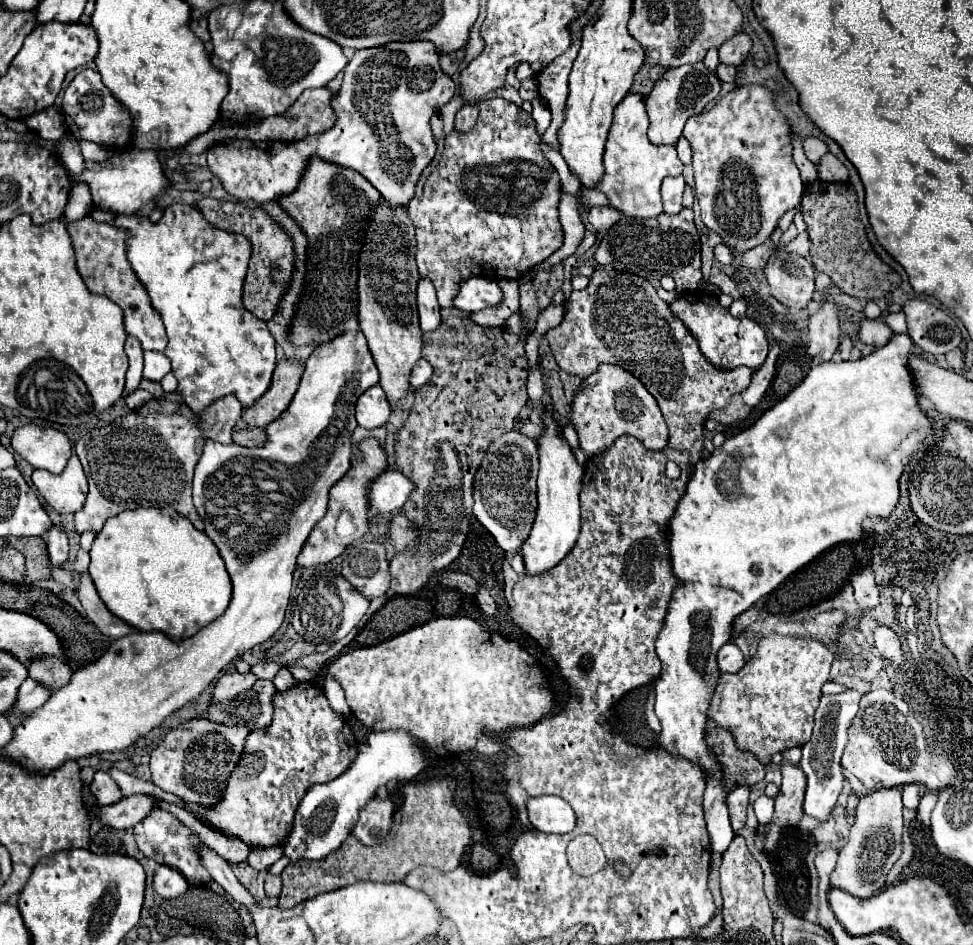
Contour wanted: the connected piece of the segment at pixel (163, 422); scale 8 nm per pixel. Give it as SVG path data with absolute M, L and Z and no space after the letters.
M178 391L170 393L170 399L166 395L152 399L144 407L130 411L124 417L118 417L110 425L102 429L92 429L88 435L80 437L76 443L76 453L84 465L86 477L88 477L88 497L84 507L74 515L74 525L76 533L84 533L88 529L98 531L106 523L106 519L126 511L126 509L136 509L136 507L172 507L184 517L188 517L196 529L204 529L204 523L200 521L194 505L192 505L192 475L196 467L196 459L202 455L202 447L206 439L214 439L220 443L232 443L232 427L238 423L242 415L242 405L234 395L226 395L220 401L214 401L208 407L208 429L192 423L186 419L180 411L178 405L184 405L184 399L180 397Z

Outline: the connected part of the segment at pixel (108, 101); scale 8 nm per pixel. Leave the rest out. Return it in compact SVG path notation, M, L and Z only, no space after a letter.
M82 69L62 97L62 113L66 119L66 129L78 141L90 141L112 149L124 149L132 139L132 119L126 109L112 97L112 93L104 87L100 73L94 69Z

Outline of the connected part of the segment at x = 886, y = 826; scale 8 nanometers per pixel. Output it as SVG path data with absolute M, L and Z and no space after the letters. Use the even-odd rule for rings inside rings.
M882 789L860 797L856 807L856 823L850 831L848 843L840 851L834 871L830 873L830 887L842 889L858 899L868 899L884 889L884 877L888 877L890 869L902 855L902 809L900 789Z

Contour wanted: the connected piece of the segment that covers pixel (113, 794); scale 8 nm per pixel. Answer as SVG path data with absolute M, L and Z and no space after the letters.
M96 771L94 781L90 785L90 791L94 793L98 805L112 805L122 799L120 787L114 783L114 779L106 771Z

